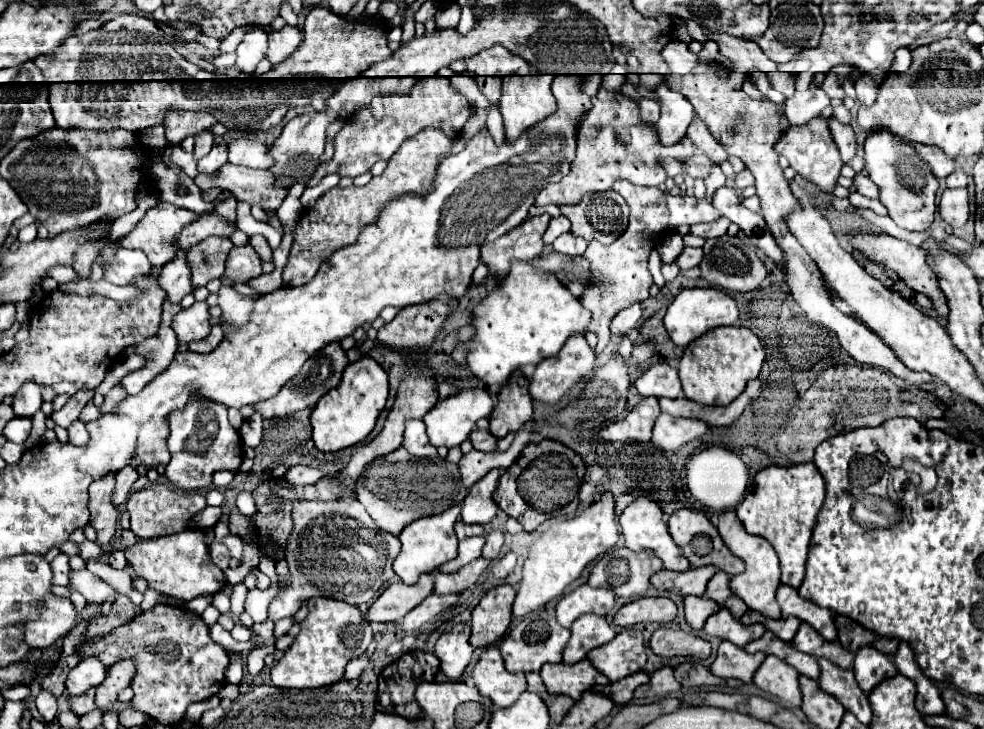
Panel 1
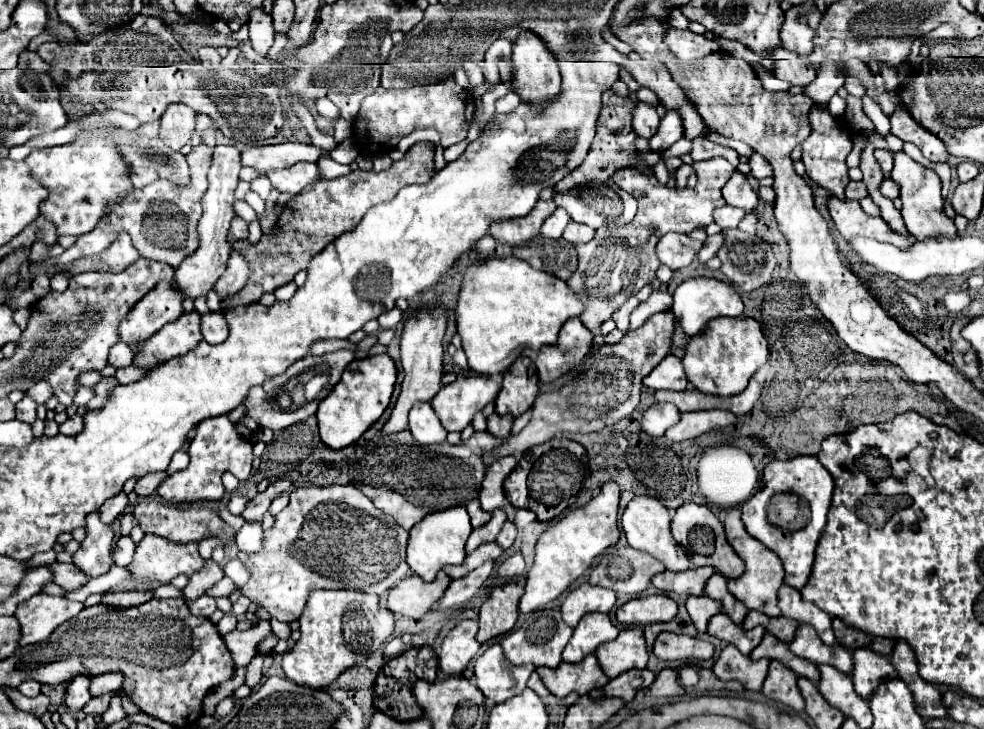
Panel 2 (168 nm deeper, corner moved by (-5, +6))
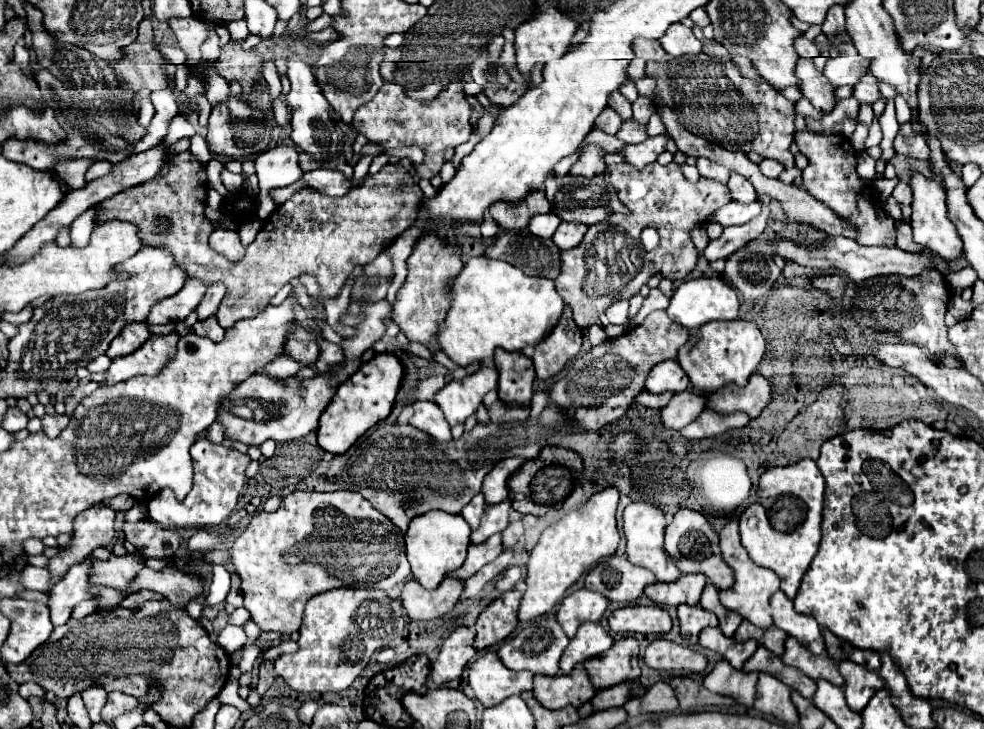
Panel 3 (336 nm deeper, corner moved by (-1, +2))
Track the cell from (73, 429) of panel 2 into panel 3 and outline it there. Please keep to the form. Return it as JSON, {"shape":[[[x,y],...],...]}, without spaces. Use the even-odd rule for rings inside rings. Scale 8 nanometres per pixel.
{"shape":[[[56,414],[56,416],[44,416],[42,418],[42,426],[44,426],[44,434],[46,436],[50,436],[50,438],[56,438],[56,436],[60,436],[60,432],[68,426],[68,422],[70,422],[70,418],[64,414],[64,416],[60,416],[60,414]]]}

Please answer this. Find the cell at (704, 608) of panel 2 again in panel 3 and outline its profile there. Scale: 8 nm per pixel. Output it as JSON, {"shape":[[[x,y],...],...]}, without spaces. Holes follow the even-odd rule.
{"shape":[[[678,606],[678,620],[680,620],[680,634],[688,644],[698,642],[698,634],[706,626],[716,626],[716,616],[702,606]]]}

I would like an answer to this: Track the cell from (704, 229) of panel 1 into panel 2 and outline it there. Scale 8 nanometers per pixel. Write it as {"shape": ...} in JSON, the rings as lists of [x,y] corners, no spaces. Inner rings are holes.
{"shape":[[[722,206],[714,212],[714,222],[722,228],[722,230],[728,230],[728,228],[736,228],[740,224],[740,220],[746,216],[744,210],[736,208],[736,206]]]}

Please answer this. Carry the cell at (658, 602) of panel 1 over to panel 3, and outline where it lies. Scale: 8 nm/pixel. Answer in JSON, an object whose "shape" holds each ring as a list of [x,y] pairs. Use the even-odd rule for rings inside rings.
{"shape":[[[624,606],[610,614],[608,624],[614,632],[664,634],[672,628],[672,618],[658,606]]]}

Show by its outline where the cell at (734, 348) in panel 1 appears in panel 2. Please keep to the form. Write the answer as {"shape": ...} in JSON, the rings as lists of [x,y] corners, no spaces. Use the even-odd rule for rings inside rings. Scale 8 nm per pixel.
{"shape":[[[714,318],[700,334],[690,338],[684,366],[688,380],[696,390],[716,396],[734,396],[748,386],[752,374],[762,368],[766,360],[768,342],[754,318]]]}

